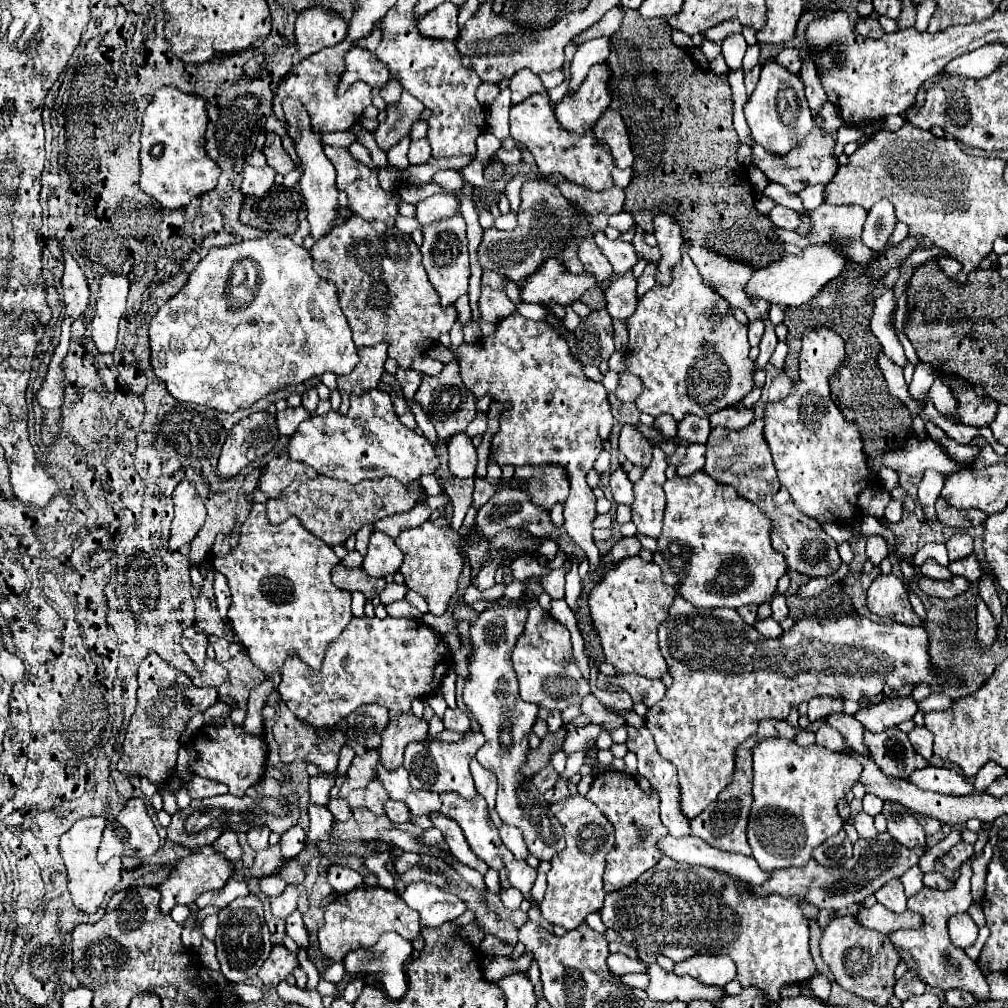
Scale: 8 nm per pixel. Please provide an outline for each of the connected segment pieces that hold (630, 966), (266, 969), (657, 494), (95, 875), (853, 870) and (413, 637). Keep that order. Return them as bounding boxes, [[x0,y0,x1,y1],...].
[[608,953,644,975],[258,943,298,989],[632,447,666,537],[60,817,122,913],[750,833,926,909],[280,617,452,727]]

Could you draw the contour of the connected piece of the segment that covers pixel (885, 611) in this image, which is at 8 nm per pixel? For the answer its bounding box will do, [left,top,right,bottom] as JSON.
[866,575,920,625]

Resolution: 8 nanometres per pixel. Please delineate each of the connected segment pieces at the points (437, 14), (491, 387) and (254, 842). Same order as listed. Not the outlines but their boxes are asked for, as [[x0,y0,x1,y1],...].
[[420,3,458,41],[450,313,614,571],[248,827,268,851]]

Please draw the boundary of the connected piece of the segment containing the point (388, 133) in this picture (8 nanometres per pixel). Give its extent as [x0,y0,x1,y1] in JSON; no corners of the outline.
[374,91,426,151]

